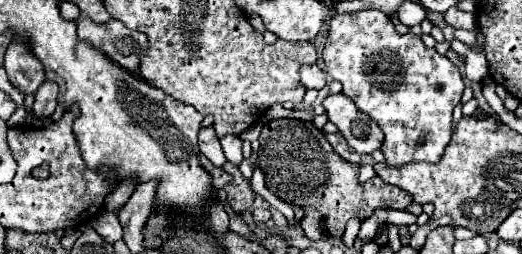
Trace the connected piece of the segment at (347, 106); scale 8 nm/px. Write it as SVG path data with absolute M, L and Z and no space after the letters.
M331 94L325 98L323 106L327 108L329 122L333 122L339 132L343 132L347 144L359 154L371 154L383 144L383 130L361 112L351 98L343 94Z

